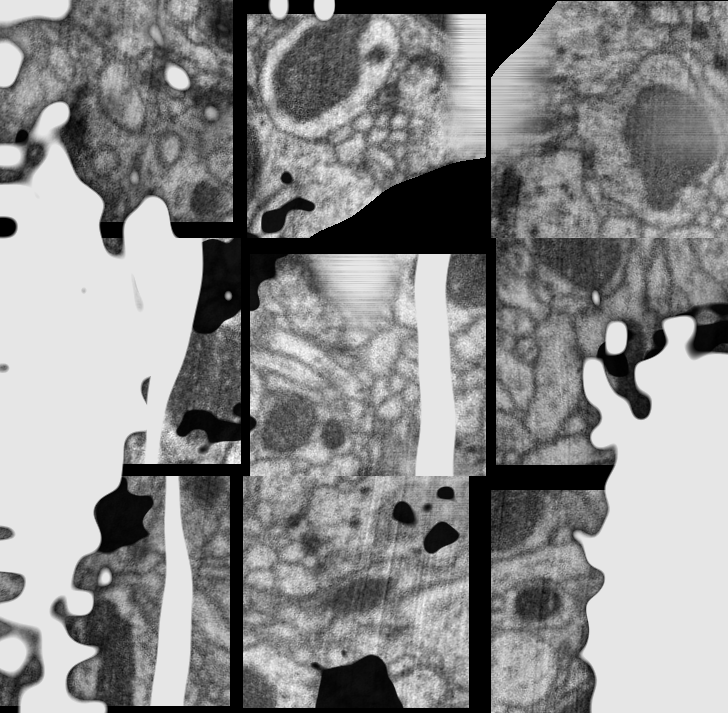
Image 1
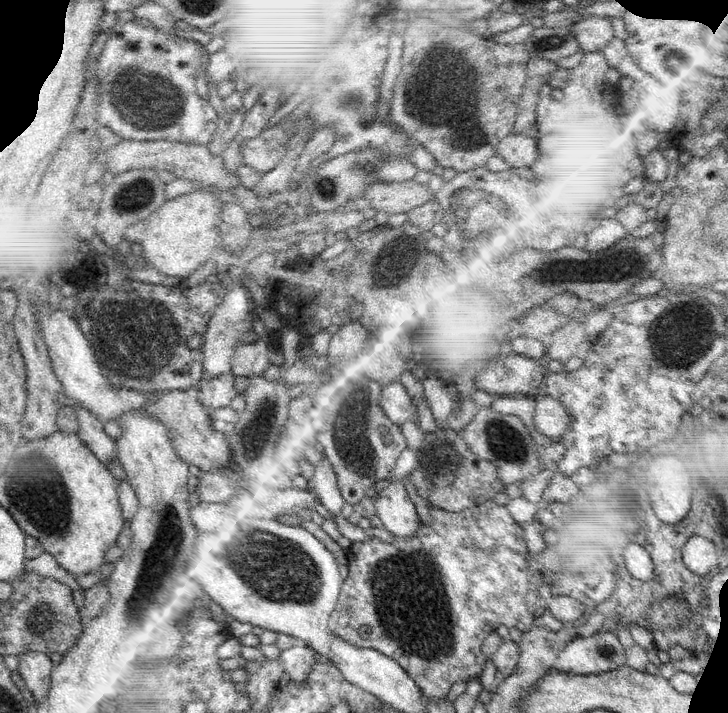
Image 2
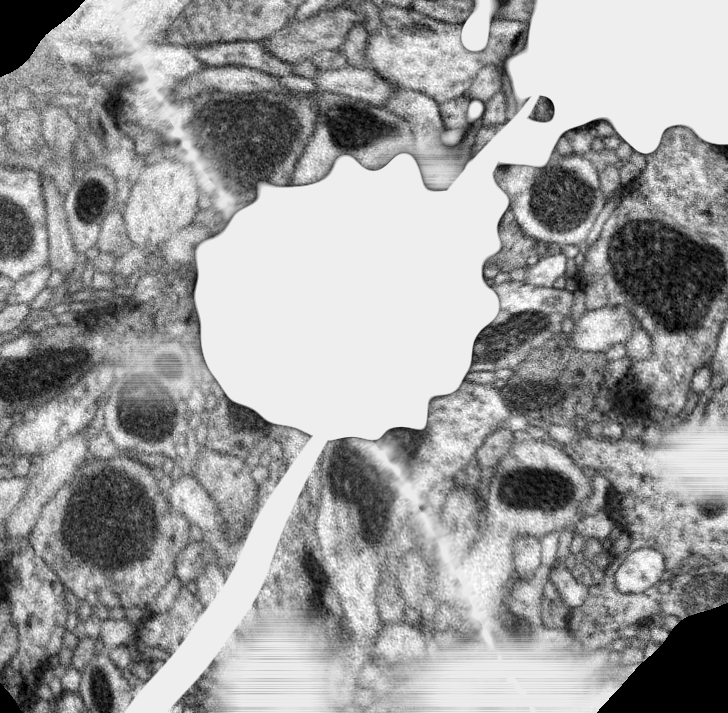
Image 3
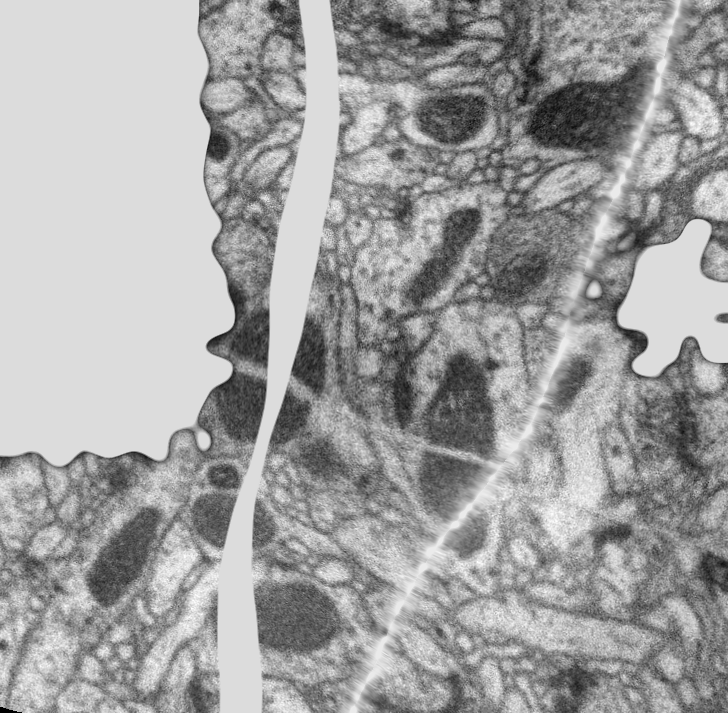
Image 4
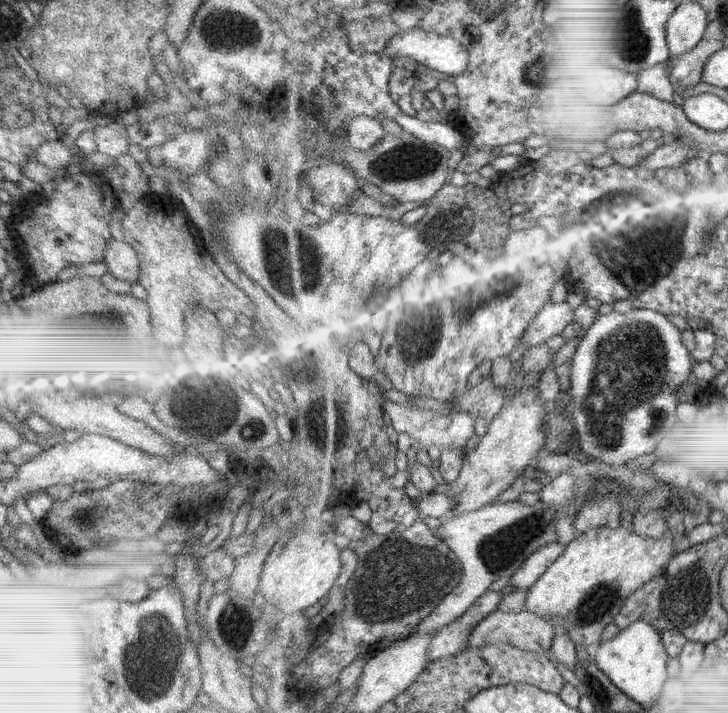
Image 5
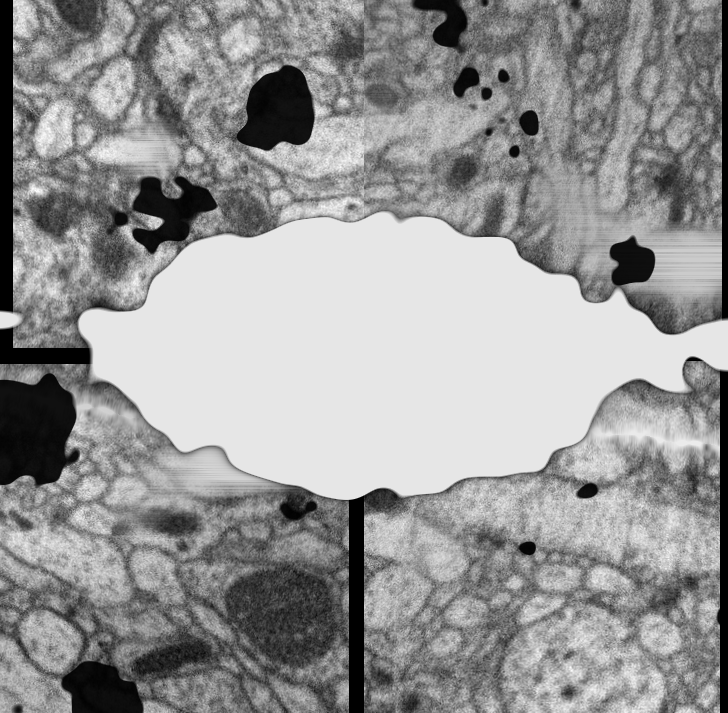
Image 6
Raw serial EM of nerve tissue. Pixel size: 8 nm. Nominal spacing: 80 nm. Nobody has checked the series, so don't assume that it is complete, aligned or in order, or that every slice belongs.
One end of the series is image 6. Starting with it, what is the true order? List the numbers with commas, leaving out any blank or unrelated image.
6, 4, 3, 5, 1, 2

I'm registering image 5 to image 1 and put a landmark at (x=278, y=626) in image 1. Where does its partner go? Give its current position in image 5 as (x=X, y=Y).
(x=194, y=115)

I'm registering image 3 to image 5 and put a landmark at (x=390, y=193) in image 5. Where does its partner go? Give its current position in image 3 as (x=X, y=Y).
(x=495, y=460)

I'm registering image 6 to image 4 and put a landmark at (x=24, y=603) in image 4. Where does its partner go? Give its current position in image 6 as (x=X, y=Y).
(x=699, y=584)

